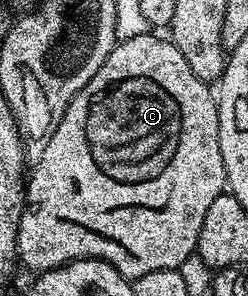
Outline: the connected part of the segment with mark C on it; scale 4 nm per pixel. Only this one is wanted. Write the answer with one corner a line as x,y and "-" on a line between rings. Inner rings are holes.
150,31
145,34
136,35
134,38
118,40
112,51
107,55
107,59
103,63
103,67
99,67
99,71
95,71
95,75
88,83
73,96
71,103
65,108
65,114
61,117
59,127
55,127
55,135
51,135
51,139
47,143
47,147
43,147
43,155
36,158
34,167
27,177
25,187
25,209
21,213
19,219
19,227
17,228
17,256
22,266
26,265
29,269
34,269
34,274
40,275
48,272
49,269
58,269
61,265
68,264
69,261
83,261
88,257
94,257
100,261
110,261
115,267
115,271
122,273
124,277
136,279
143,275
148,275
150,271
163,271
164,269
179,269
188,256
196,254
197,240
199,239
199,231
203,231
203,219
207,216
207,210
211,207
211,203
215,203
215,199
219,199
221,193
226,192
227,182
225,179
225,168
223,167
223,151
219,151
219,115
217,114
217,98
214,90
203,80
199,79
199,75
195,75
195,71
191,71
191,66
187,64
187,59
183,59
179,47
173,45
172,40
156,37
156,32

